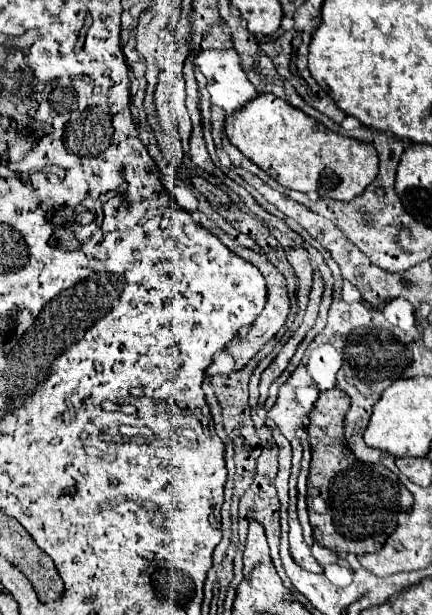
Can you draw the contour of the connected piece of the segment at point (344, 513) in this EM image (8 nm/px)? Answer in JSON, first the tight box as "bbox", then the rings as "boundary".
{"bbox":[309,387,413,555],"boundary":[[[333,387],[319,393],[319,399],[309,415],[309,499],[313,495],[319,495],[327,503],[327,511],[323,515],[309,507],[309,523],[319,545],[335,553],[365,555],[381,549],[381,545],[397,525],[397,515],[401,511],[409,511],[409,507],[413,505],[413,495],[397,479],[397,475],[383,465],[371,465],[353,459],[343,439],[343,417],[347,409],[349,397],[341,389]]]}

